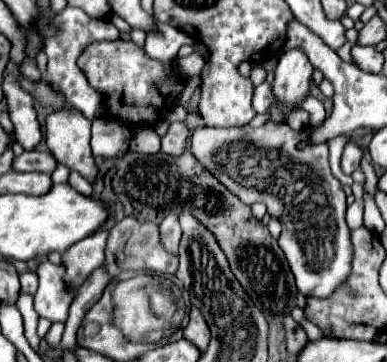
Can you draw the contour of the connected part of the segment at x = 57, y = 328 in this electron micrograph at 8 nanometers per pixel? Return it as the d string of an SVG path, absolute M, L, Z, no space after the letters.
M52 324L50 330L48 330L48 334L46 334L46 342L48 342L50 346L60 344L60 340L62 340L62 332L64 332L64 324Z

